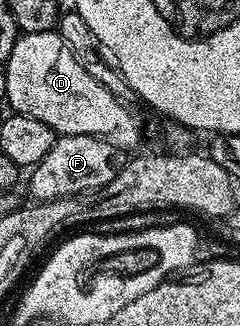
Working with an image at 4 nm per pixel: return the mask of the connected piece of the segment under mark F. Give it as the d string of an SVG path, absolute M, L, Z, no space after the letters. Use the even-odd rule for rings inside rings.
M58 136L51 150L47 150L47 154L43 154L43 158L34 164L28 173L27 184L29 180L32 199L37 202L58 200L87 190L95 190L99 186L107 186L107 182L111 182L111 178L115 178L115 174L121 169L123 160L117 156L120 156L119 149L107 142L104 136Z

